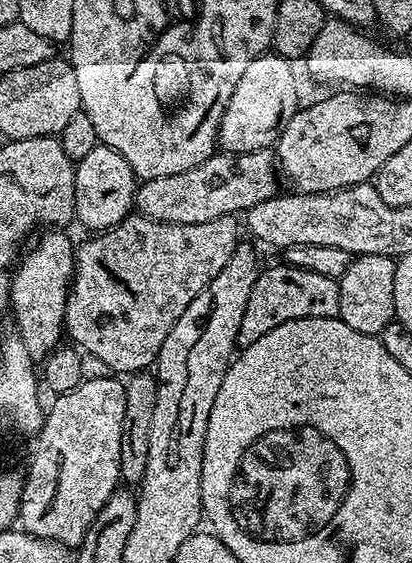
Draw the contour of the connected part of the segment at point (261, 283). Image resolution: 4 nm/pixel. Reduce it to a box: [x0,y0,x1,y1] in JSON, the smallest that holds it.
[236,263,340,346]

